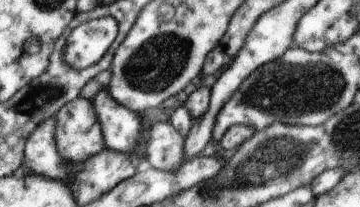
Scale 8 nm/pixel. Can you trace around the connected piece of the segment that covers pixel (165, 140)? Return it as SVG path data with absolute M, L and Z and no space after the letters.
M154 121L150 126L145 165L150 165L159 171L174 173L186 161L183 136L168 122Z

